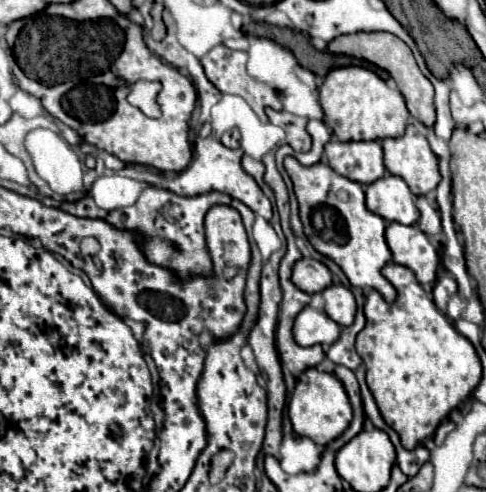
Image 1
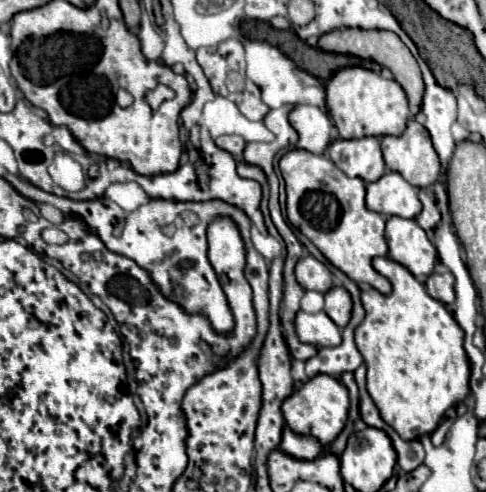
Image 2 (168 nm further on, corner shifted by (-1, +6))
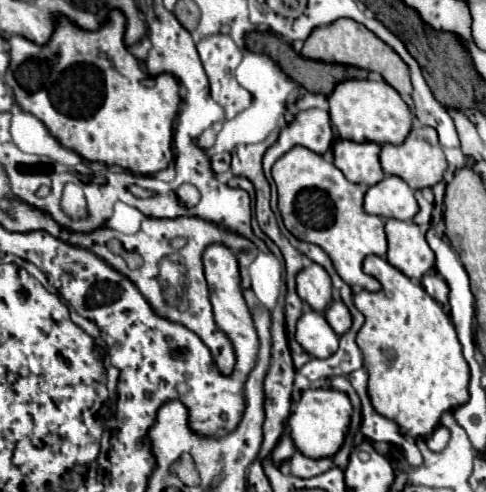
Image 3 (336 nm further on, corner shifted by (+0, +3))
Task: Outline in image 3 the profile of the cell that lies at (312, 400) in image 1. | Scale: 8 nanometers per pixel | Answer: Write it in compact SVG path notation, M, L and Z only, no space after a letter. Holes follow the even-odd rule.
M307 389L301 393L301 399L295 407L295 411L289 415L287 419L287 425L291 429L291 439L295 443L295 447L307 455L307 457L313 457L313 459L319 459L319 457L333 457L345 435L347 435L347 427L349 427L349 417L351 417L351 401L345 393L337 391L337 389Z

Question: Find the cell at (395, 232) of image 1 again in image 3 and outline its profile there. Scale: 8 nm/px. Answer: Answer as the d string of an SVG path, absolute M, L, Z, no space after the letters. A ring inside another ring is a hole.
M387 219L385 235L389 241L387 261L411 279L421 279L435 263L435 255L413 221Z

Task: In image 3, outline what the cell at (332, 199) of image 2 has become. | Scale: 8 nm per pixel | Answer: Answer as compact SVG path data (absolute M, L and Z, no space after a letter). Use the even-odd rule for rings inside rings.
M293 147L279 157L271 169L279 193L279 211L285 227L301 241L319 245L331 259L335 271L347 285L359 285L367 291L381 291L381 283L363 273L363 259L367 255L385 255L387 239L383 221L377 215L363 211L363 189L349 183L337 167L323 155L305 147Z

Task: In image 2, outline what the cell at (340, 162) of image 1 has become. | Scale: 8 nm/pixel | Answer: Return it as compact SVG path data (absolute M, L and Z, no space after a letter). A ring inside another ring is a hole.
M336 138L328 146L330 160L348 176L358 176L364 182L374 182L386 174L378 138L344 140Z

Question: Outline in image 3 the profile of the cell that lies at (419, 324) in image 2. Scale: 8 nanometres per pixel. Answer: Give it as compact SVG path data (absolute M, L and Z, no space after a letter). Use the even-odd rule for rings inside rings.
M369 255L363 261L363 271L383 285L379 293L361 291L355 295L355 305L365 315L357 345L369 373L371 403L379 415L393 419L403 435L427 437L445 411L469 401L469 365L461 355L455 327L439 303L387 259Z

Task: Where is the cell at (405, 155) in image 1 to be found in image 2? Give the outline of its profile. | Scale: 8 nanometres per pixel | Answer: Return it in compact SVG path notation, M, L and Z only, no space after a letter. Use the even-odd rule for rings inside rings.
M416 120L408 122L408 128L404 130L402 136L384 136L382 138L382 156L384 156L386 168L402 174L404 180L410 182L412 186L418 186L418 188L432 186L440 176L440 160L438 160L434 146L432 146L430 134Z

